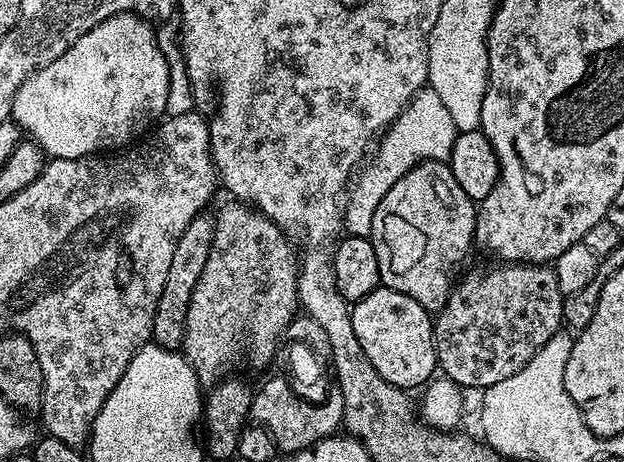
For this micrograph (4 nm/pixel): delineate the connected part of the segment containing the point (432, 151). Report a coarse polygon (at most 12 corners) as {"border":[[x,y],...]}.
{"border":[[424,89],[388,125],[347,192],[343,231],[370,236],[381,197],[450,160],[453,117]]}

